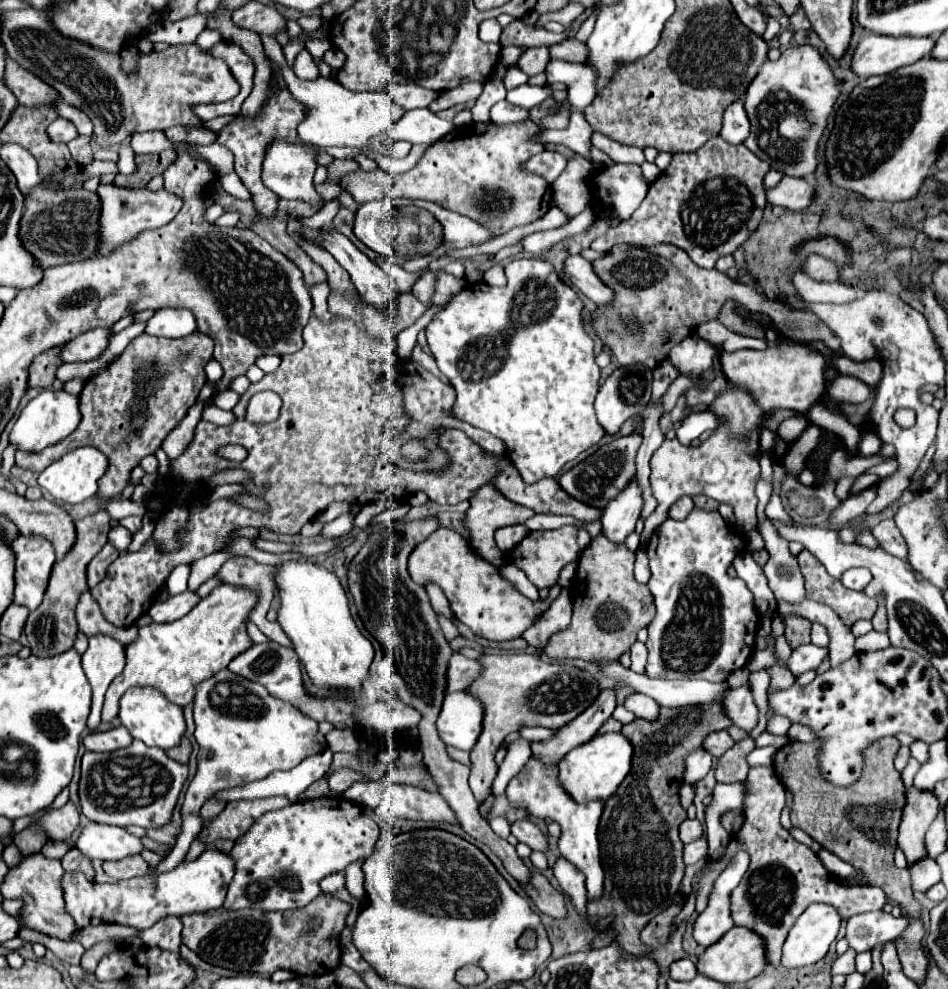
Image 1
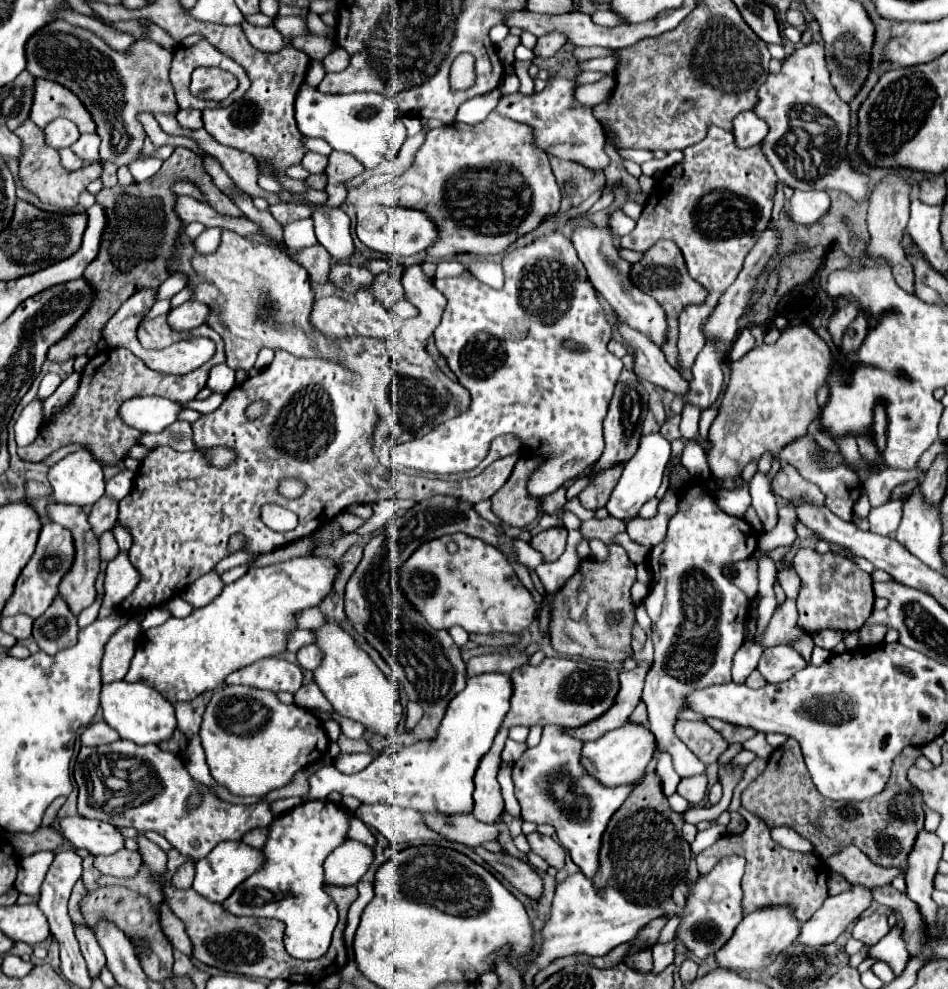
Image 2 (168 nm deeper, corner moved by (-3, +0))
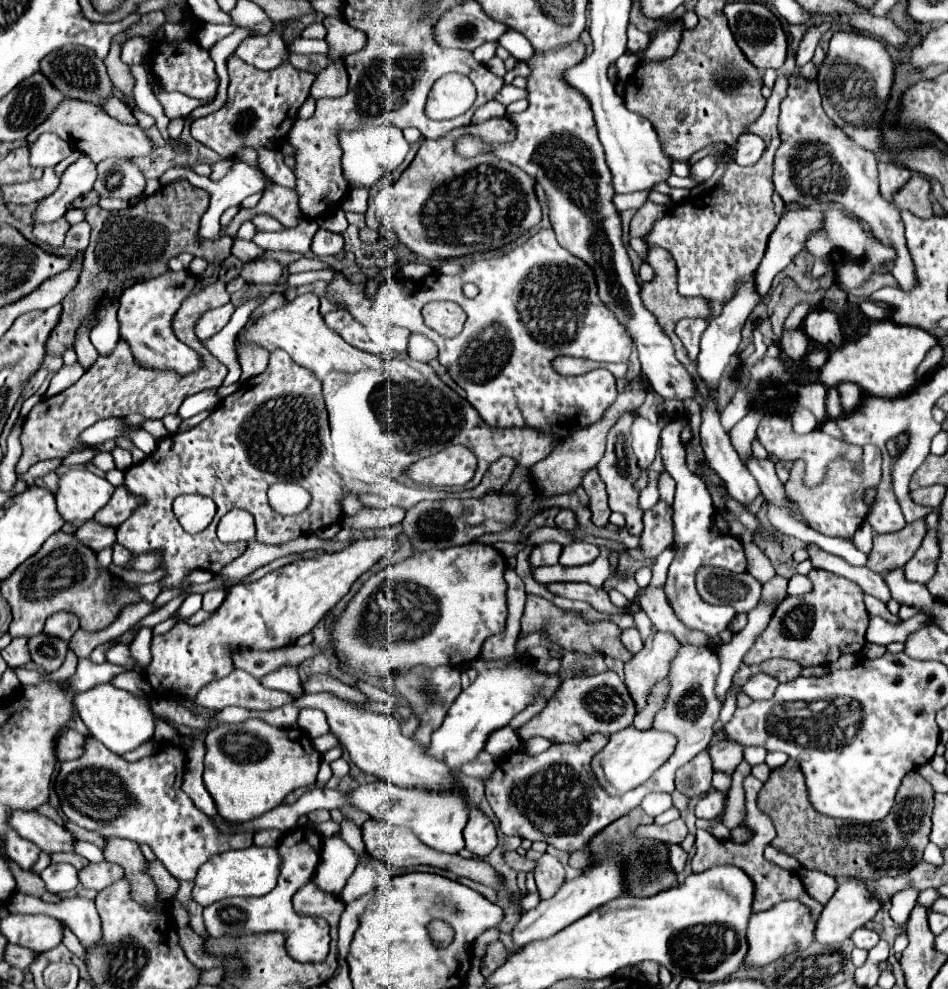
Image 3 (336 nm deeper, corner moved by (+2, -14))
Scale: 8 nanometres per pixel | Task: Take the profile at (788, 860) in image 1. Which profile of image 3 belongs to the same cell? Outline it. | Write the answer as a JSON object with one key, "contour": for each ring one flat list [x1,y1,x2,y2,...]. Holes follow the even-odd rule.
{"contour":[[749,774,743,782,743,788,745,788,745,802,747,802,747,818,745,818,745,826,749,826,755,836,745,842,745,844,735,844,731,840,717,840,715,836,699,836,701,832,697,832,697,854,693,856,691,860,691,868,693,872,705,872,707,868,713,868,713,866,719,866,719,864,733,864,741,870,745,870,751,880,755,882,755,900,753,900,753,910,755,912,763,912,763,910,769,910,773,908,777,902,781,900,787,900,787,898,797,898,801,900,803,904,807,904,813,912,813,916,819,916,823,906,819,902,815,902,813,898,807,896,807,892,803,890,803,884,799,880,799,876,795,872,789,872,789,870,783,870,779,868,777,864,771,864,769,860,763,858,763,848,767,846,769,840,775,838,775,828,771,824,771,818,767,818,763,812,759,812,757,808,757,796,759,796,759,790,763,788,763,782,759,782,753,774]]}

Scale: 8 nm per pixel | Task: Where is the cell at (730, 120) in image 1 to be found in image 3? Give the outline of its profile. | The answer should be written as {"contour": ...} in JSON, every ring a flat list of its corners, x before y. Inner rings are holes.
{"contour":[[745,132,745,134,739,136,735,148,737,148,735,162,739,166,753,166,761,158,761,154,765,150,765,142,759,136]]}

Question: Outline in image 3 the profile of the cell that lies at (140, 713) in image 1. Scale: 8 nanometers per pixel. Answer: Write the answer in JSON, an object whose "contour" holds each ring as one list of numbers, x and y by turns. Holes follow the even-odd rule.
{"contour":[[99,684,91,690,75,694,75,712,89,728,89,732,103,742,111,752,125,754,135,750,139,744,153,738,155,732,155,718,151,714,151,706,145,698,133,696,125,690,115,688,113,684]]}

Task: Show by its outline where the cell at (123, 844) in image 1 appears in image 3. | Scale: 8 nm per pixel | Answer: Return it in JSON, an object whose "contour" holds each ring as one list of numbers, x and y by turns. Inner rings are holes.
{"contour":[[17,810,17,812,11,812,7,824,25,840,31,840,35,842,41,850,47,850,47,852,73,852,73,834,55,824,53,820,41,816,39,812,31,810]]}

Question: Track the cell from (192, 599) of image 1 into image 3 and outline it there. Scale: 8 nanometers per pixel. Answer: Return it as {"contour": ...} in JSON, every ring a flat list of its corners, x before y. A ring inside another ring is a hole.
{"contour":[[209,590,209,592,205,592,203,594,203,610,215,612,223,604,225,596,227,596,227,590]]}

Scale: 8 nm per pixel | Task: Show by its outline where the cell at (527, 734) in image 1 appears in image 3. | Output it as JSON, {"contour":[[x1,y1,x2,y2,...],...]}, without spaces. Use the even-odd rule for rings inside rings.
{"contour":[[503,726,487,738,485,750,495,758,505,758,507,754,519,750,519,746,521,746,521,740,515,734,515,730,511,726]]}

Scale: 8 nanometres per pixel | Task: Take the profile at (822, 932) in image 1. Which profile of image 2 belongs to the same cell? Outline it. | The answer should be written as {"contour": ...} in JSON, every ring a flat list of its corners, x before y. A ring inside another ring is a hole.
{"contour":[[854,886,848,892,830,896,822,904,822,908,818,908,816,914,812,914,812,918,802,924,796,942,808,948,822,948,836,942,836,938,848,928,848,924,860,918,860,914,870,908,870,904,872,896,864,886]]}

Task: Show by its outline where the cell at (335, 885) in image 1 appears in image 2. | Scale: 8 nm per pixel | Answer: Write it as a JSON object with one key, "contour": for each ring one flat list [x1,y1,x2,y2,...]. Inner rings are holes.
{"contour":[[348,838,344,846,338,846,324,862,326,884,332,886,358,884,358,880,368,870,372,858,374,858,372,848]]}

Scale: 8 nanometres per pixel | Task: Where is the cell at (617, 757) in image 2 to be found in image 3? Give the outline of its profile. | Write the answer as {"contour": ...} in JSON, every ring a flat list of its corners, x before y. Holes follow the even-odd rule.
{"contour":[[629,726,615,732,609,744,595,756,597,762,593,762,593,772,609,794,625,794,651,778,653,772,671,758,671,752,675,752,675,744,677,740,675,736,671,736,671,732,657,732,655,728,637,730]]}

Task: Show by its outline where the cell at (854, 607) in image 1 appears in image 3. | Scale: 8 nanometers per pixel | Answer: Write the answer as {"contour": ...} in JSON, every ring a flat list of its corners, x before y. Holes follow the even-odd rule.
{"contour":[[811,570,809,580,813,582,813,592,801,596,801,598,789,598,797,600,793,602,795,606,783,606,783,602,777,606,777,610,771,616,771,622,767,628,759,634,751,650,743,656,745,664,761,664,769,658,785,658,785,660,795,660,799,666,819,666,819,664,829,664,835,662,841,654,857,654,865,646,865,630,869,622,869,614,863,604,863,590,859,584,841,578,833,572,827,570]]}

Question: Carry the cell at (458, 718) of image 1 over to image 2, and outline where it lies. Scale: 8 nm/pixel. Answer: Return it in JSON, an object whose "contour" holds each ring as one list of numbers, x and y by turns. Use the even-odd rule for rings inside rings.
{"contour":[[482,674,468,678,466,688,448,704,446,716,432,742,410,746,388,746,362,772,342,774,332,762,308,776,308,800,324,800,330,792,354,796,362,804,388,804,418,812,458,814,472,810,474,772,480,758,490,750,492,740,510,708,512,684,508,674]]}

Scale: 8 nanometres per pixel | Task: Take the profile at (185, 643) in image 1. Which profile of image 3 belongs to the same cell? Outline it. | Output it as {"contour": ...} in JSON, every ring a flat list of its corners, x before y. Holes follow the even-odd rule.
{"contour":[[377,536,371,540,351,542,339,552,325,552,315,558,301,558,283,568,273,570,251,584,237,584,211,620,189,626,177,624,167,634,153,636,151,654,153,662,145,670,153,690,157,684,177,696,195,698,195,694,213,680,227,676,233,670,233,648,263,648,275,650,293,646,295,640,307,632,349,592,351,584,367,572,377,560,395,554,399,548,397,538]]}

